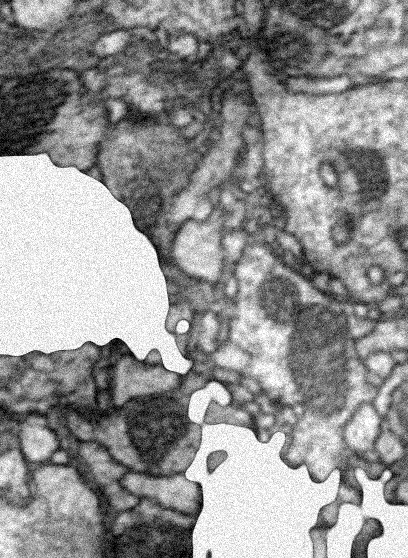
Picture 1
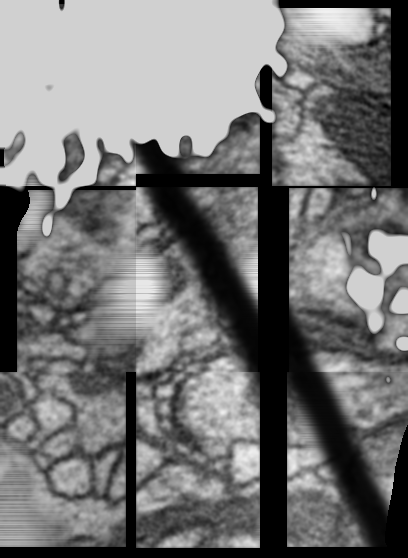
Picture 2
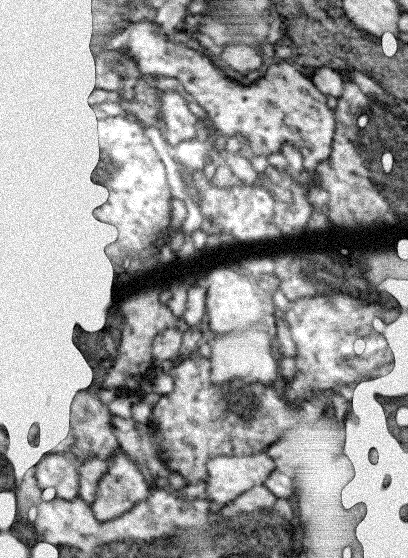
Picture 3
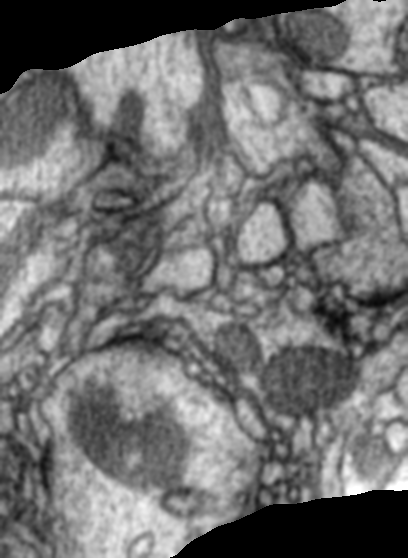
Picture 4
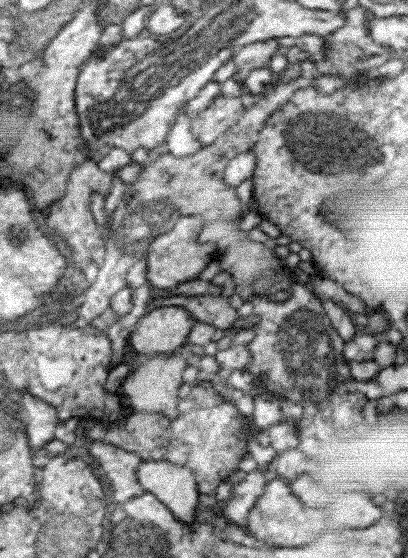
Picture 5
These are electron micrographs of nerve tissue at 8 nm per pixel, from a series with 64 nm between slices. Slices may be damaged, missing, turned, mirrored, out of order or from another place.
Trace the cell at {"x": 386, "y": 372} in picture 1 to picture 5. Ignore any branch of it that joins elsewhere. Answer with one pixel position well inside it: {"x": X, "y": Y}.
{"x": 366, "y": 372}

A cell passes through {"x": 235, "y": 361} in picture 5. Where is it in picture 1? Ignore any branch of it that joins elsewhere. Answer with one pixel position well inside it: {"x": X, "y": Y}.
{"x": 228, "y": 357}

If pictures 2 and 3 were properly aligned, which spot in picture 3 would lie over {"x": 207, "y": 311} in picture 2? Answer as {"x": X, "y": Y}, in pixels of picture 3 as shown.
{"x": 175, "y": 303}

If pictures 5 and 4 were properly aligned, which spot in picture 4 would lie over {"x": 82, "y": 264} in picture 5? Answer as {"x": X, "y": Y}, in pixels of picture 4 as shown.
{"x": 173, "y": 168}

